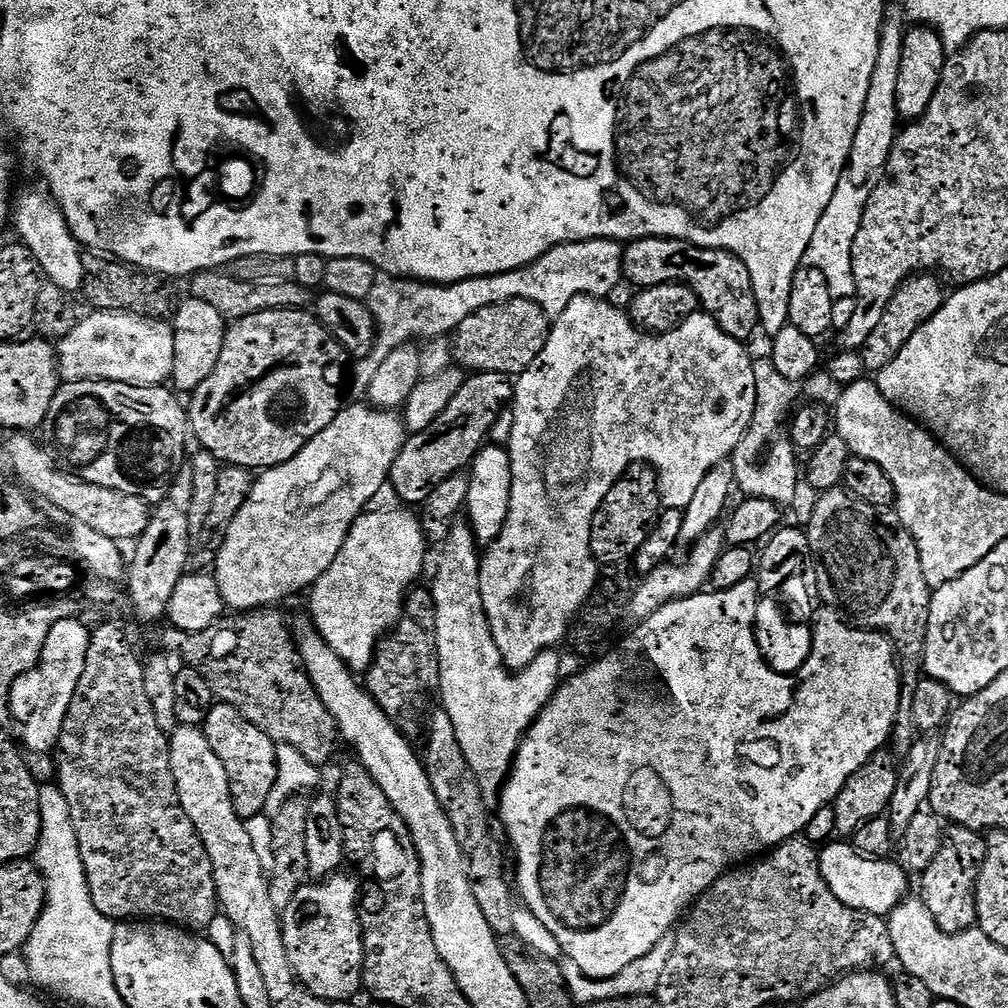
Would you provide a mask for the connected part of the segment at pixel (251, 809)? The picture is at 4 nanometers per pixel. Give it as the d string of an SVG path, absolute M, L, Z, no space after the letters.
M213 703L210 714L203 725L210 746L218 754L222 766L226 766L226 778L230 778L230 794L234 810L243 821L250 820L264 812L266 798L274 790L278 774L276 765L277 741L272 740L258 726L254 726L233 704Z

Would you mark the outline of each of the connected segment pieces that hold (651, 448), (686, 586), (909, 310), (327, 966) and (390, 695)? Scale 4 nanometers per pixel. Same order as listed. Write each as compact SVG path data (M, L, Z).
M590 295L574 297L570 306L566 306L566 310L562 310L562 314L555 317L542 354L533 358L531 364L521 371L524 373L521 374L520 381L517 379L514 384L514 395L510 405L514 410L514 430L506 445L508 456L512 459L512 493L506 522L498 538L487 545L480 566L482 606L486 610L494 642L505 664L513 670L530 666L534 658L560 646L556 644L562 643L563 640L565 643L574 621L584 611L588 599L595 592L596 581L602 575L602 568L591 552L591 523L594 522L595 512L602 506L606 494L610 493L610 488L619 481L627 468L634 463L652 465L660 482L660 497L663 503L674 508L688 508L698 491L698 485L702 483L702 478L706 478L706 474L710 474L714 466L725 463L731 457L738 442L742 442L742 434L746 434L750 426L750 418L754 418L756 383L752 369L753 357L748 357L748 352L744 349L747 347L741 341L730 338L730 334L726 334L726 330L718 326L716 319L701 310L683 320L674 330L653 334L633 324L631 315L625 309L623 312L622 309L608 303L612 302Z
M713 526L709 532L702 534L691 545L692 553L689 554L688 560L681 564L672 564L665 562L657 565L655 570L645 575L639 583L635 585L632 600L628 604L627 615L633 616L633 621L639 622L650 619L662 606L666 606L672 600L685 600L688 596L695 596L705 591L706 585L712 579L714 562L723 554L726 547L726 532L723 527Z
M932 274L910 276L900 285L894 298L890 298L890 306L886 306L882 318L878 321L878 327L874 329L874 334L866 338L866 346L859 351L865 369L869 373L877 374L890 362L894 362L902 346L906 346L906 342L914 338L914 334L927 320L938 314L938 310L944 305L946 291L944 292L943 286L935 278L937 279Z
M343 874L330 875L327 879L321 879L319 882L309 882L305 884L303 888L298 890L298 894L294 894L294 898L282 910L286 954L290 958L290 966L294 966L294 974L297 980L299 980L304 987L309 988L318 998L337 1002L350 999L356 991L361 991L364 983L364 931L360 925L360 893L362 891L362 884L359 879L356 881L352 876L342 875Z
M411 614L405 615L395 628L385 635L384 639L376 645L376 654L372 657L371 664L366 669L366 691L371 694L379 706L388 716L393 717L400 731L409 739L422 732L422 720L417 717L420 712L422 698L437 691L440 686L440 659L436 653L436 637L433 629L428 628L420 620L415 620Z

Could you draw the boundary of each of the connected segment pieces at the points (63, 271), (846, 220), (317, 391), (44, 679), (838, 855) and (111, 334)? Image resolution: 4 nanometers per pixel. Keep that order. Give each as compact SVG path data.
M32 188L15 197L14 228L19 239L38 258L38 266L42 266L45 277L51 283L62 286L62 290L76 294L84 286L84 258L82 245L72 237L70 226L64 217L64 211L47 191Z
M847 174L843 176L834 190L834 198L830 198L830 206L826 206L822 218L818 218L818 226L814 226L814 238L810 238L810 246L806 246L804 264L814 270L822 270L822 275L830 286L830 294L836 299L856 295L852 251L854 238L858 238L862 214L868 205L869 191L867 183L857 182L853 176Z
M299 308L266 310L262 314L250 314L246 318L235 321L224 333L224 345L222 346L222 354L218 354L218 366L214 366L210 378L206 378L206 382L202 382L202 386L198 386L196 391L191 393L192 405L189 403L186 408L190 432L195 443L197 440L203 451L214 454L217 460L224 464L233 464L239 468L263 470L276 468L280 464L290 462L290 458L294 458L294 454L301 452L315 436L322 434L322 430L326 430L326 426L330 426L330 422L334 422L334 418L340 413L342 407L340 387L343 386L344 380L346 384L344 360L346 361L344 347L321 326L311 311Z
M74 619L53 623L38 665L13 682L10 714L13 719L22 718L22 738L31 753L48 754L55 749L78 686L78 678L82 678L82 670L86 670L86 650L92 634L89 625Z
M825 843L819 849L822 878L826 878L826 886L834 890L834 898L859 912L869 912L885 918L891 916L892 911L904 903L909 895L909 873L895 859L869 858L856 851L851 843L836 843Z
M118 310L89 311L58 341L61 381L109 380L123 384L160 386L171 381L174 370L174 328L167 319Z

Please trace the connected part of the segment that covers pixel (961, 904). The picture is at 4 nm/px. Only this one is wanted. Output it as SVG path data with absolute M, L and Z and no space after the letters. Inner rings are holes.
M952 826L945 831L944 841L930 866L924 873L920 884L919 895L924 905L930 910L934 922L944 932L965 932L967 928L977 927L976 922L976 883L980 877L980 867L984 864L988 841L981 833L975 832L973 828L962 828Z

